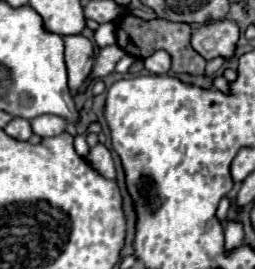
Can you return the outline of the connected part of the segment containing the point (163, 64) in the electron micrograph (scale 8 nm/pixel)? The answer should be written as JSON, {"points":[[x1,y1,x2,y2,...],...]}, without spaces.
{"points":[[154,52,154,56,148,56,144,60,144,66,152,74,166,74,166,72,170,72,172,60,170,60,168,52]]}

